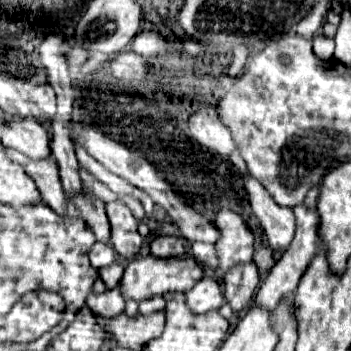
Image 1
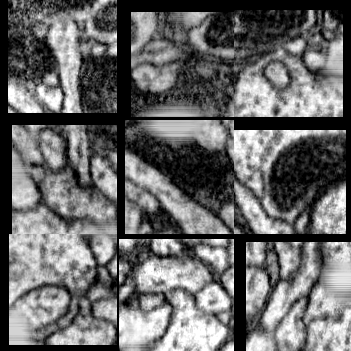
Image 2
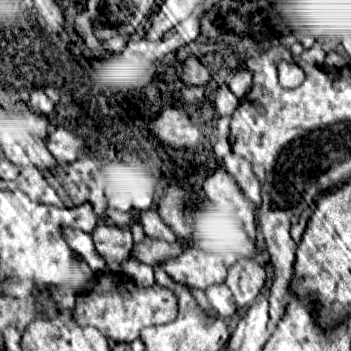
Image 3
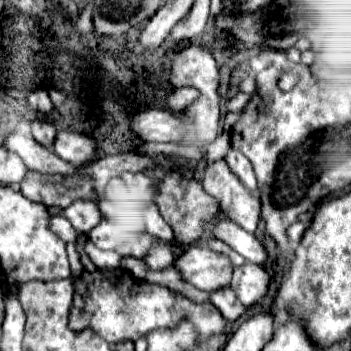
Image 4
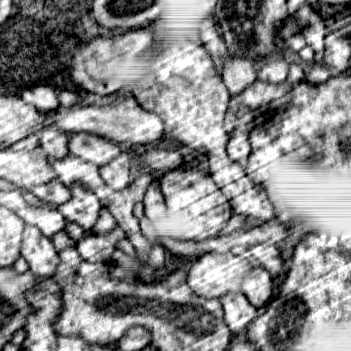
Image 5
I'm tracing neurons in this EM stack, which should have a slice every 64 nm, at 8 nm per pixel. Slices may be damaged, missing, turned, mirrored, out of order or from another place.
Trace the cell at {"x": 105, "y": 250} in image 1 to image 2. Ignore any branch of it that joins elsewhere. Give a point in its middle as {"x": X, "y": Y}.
{"x": 105, "y": 247}

